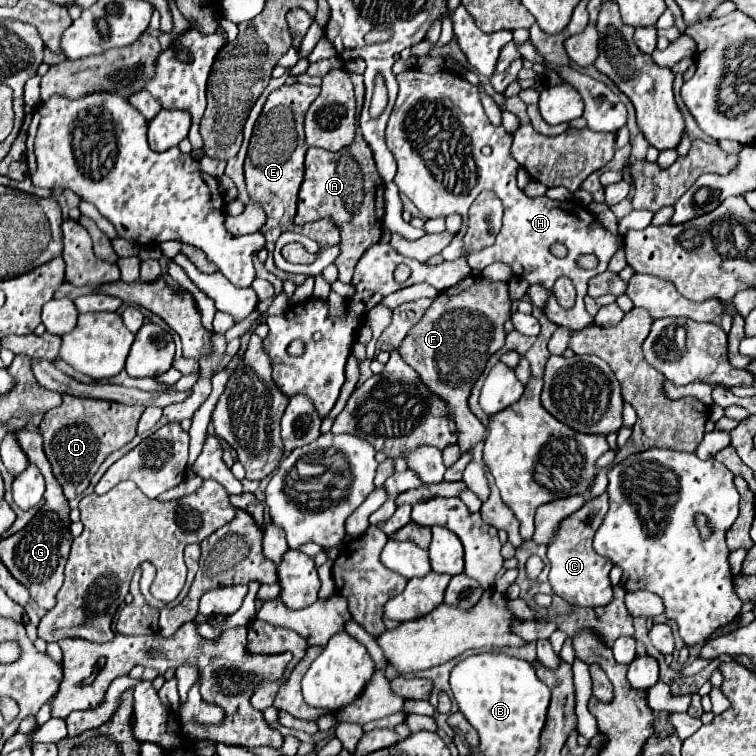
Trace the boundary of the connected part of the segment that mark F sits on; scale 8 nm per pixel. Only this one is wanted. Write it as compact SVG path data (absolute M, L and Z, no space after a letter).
M480 275L466 277L460 285L442 291L434 299L420 323L412 327L398 349L402 359L420 375L426 387L446 403L446 409L450 411L448 417L458 429L462 453L474 449L486 433L486 427L468 409L468 395L486 367L488 357L504 345L504 321L510 319L510 305L508 283L494 283Z

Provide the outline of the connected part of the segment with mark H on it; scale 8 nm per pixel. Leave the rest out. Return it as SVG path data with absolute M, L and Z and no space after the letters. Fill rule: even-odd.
M414 67L402 71L396 79L400 83L400 93L388 119L386 143L398 161L394 183L398 185L400 193L404 193L424 217L436 219L458 213L464 227L464 217L472 201L482 191L494 191L504 203L504 225L492 247L468 255L472 269L484 269L500 261L512 267L514 275L526 279L528 283L540 283L548 291L552 291L558 277L570 277L576 287L576 301L572 309L562 309L556 295L550 295L544 313L550 321L568 329L584 329L591 325L594 318L588 314L584 303L588 281L606 271L612 255L618 249L616 237L574 199L552 201L546 195L536 199L524 195L524 191L516 185L518 165L510 155L512 135L506 133L504 127L496 127L488 121L480 103L478 85L468 83L460 75L450 75L446 69L428 75ZM484 145L492 147L488 157L480 151ZM554 243L566 245L568 255L564 259L550 253ZM584 253L594 253L598 257L596 269L578 269L576 257Z

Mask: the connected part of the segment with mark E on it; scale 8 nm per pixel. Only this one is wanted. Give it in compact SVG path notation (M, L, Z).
M290 85L290 87L280 87L272 91L266 99L266 105L254 125L254 133L248 145L248 155L244 161L244 175L248 177L248 189L250 197L260 199L260 207L266 213L266 223L262 225L260 233L266 239L266 249L268 249L268 261L264 263L268 271L272 271L276 277L282 281L290 279L294 285L302 285L306 275L290 274L280 271L274 261L272 261L272 251L276 239L284 231L298 231L310 239L317 241L321 247L332 247L340 241L340 235L336 233L336 227L332 221L316 221L316 223L306 223L302 227L296 227L292 223L292 217L296 213L296 201L298 201L298 189L304 177L304 155L306 155L306 141L304 141L304 115L310 103L318 97L320 89L318 87L308 87L308 85Z

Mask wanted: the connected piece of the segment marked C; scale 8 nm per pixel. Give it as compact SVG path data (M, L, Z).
M600 495L596 499L588 499L582 509L578 509L572 517L566 517L560 523L560 529L548 545L548 559L550 559L550 585L556 595L560 595L570 605L578 607L602 607L612 601L612 585L610 585L610 569L614 567L612 561L600 557L592 549L592 537L600 527L604 515L608 511L608 495Z

